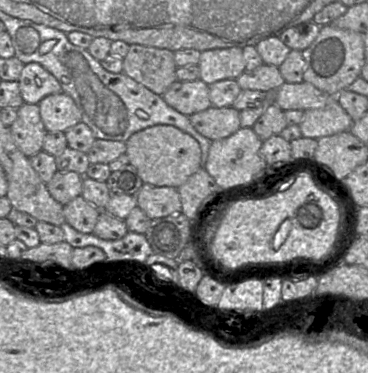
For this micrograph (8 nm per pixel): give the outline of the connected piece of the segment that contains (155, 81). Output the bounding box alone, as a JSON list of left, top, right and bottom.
[123,45,176,96]

